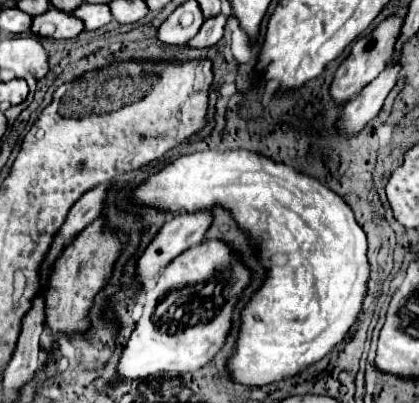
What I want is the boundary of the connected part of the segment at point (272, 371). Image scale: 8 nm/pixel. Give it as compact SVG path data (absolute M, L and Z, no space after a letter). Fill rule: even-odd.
M245 149L197 151L179 157L157 175L151 175L143 185L139 185L135 191L135 203L167 209L171 213L213 209L219 203L247 233L250 243L258 246L258 256L267 265L269 273L263 287L241 311L237 349L229 359L233 381L261 387L293 377L307 365L323 359L355 323L369 279L369 265L365 257L367 239L363 229L357 225L351 207L317 179Z

